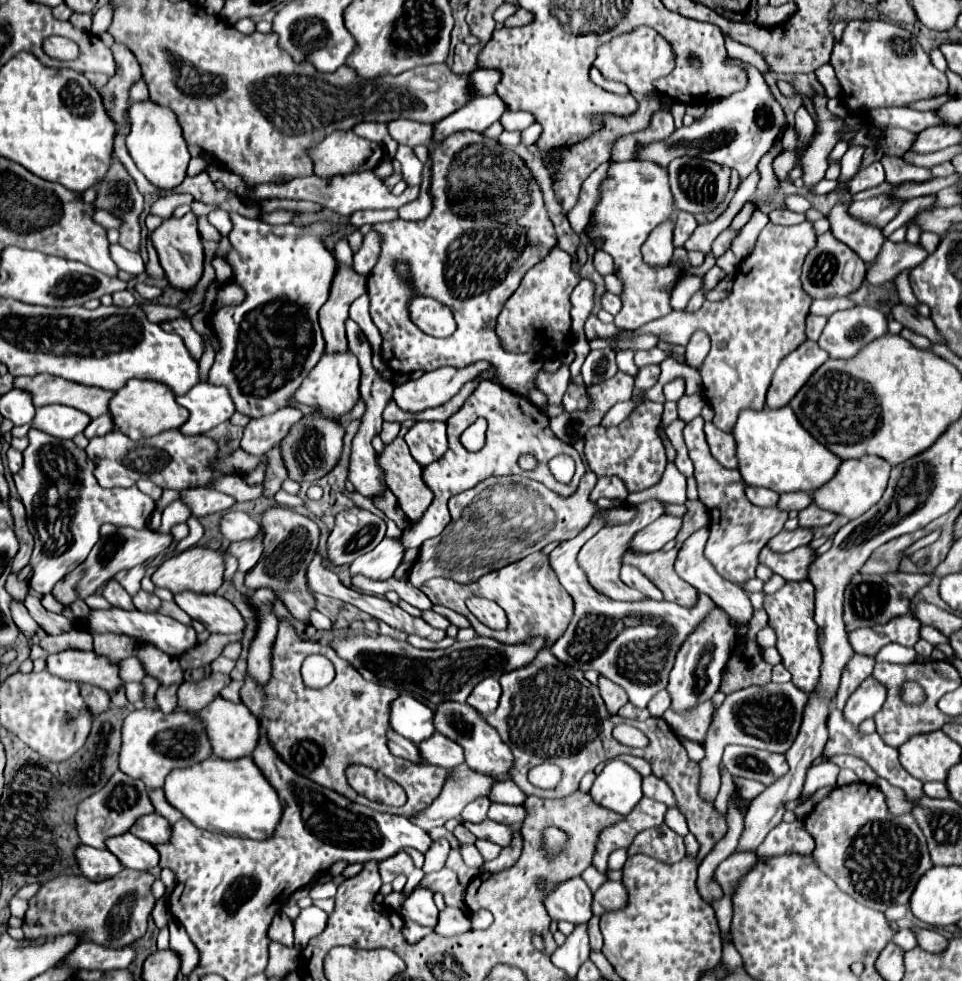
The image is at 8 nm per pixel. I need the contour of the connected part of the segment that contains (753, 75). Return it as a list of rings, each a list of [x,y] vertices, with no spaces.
[[[748,66],[748,76],[750,76],[750,80],[744,90],[734,92],[726,98],[712,100],[706,106],[706,112],[702,114],[702,118],[698,118],[690,128],[686,128],[686,126],[678,128],[668,140],[654,142],[654,144],[646,146],[640,152],[640,160],[660,162],[660,166],[666,168],[672,158],[676,158],[680,154],[694,154],[694,156],[724,164],[738,172],[740,182],[746,180],[748,174],[754,172],[758,160],[768,152],[768,148],[774,144],[774,140],[788,126],[786,114],[784,114],[780,102],[768,90],[764,76],[754,66]]]

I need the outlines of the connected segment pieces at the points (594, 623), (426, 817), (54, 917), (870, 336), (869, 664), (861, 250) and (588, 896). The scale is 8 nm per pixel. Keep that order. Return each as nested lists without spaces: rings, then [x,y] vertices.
[[[596,516],[596,522],[592,522],[588,530],[580,532],[576,538],[568,542],[560,542],[548,554],[548,562],[552,570],[556,572],[560,584],[566,588],[566,592],[574,600],[572,622],[568,624],[568,630],[552,646],[552,654],[556,654],[560,662],[568,662],[568,666],[578,668],[582,672],[598,670],[602,676],[624,686],[634,706],[646,708],[648,700],[656,692],[668,686],[668,674],[672,670],[672,662],[676,658],[676,650],[680,648],[680,642],[684,642],[684,636],[696,630],[696,626],[704,620],[704,614],[712,610],[714,602],[710,598],[704,598],[704,594],[700,594],[694,606],[684,608],[676,604],[652,602],[650,598],[644,598],[638,602],[620,602],[620,600],[612,600],[600,594],[588,582],[584,570],[578,566],[578,560],[576,560],[578,550],[600,528],[602,528],[602,522],[600,522],[600,516]]]
[[[466,764],[458,766],[450,772],[440,796],[428,808],[410,816],[410,820],[424,830],[444,826],[446,820],[460,818],[460,812],[472,798],[478,798],[480,794],[488,796],[492,784],[492,778],[486,774],[476,774],[474,770],[468,770]]]
[[[128,868],[102,882],[92,882],[84,876],[54,878],[52,882],[46,882],[28,902],[22,924],[24,936],[28,940],[38,940],[78,934],[82,942],[94,942],[110,950],[126,948],[146,934],[146,924],[156,902],[150,892],[152,882],[154,876],[150,872]]]
[[[854,306],[828,316],[818,346],[826,350],[830,358],[852,358],[866,344],[884,336],[886,332],[888,320],[880,310],[870,306]]]
[[[854,654],[848,664],[842,670],[842,682],[836,694],[836,708],[842,710],[844,702],[848,700],[848,694],[852,694],[874,670],[876,660],[872,656],[862,656],[862,654]]]
[[[838,204],[832,208],[832,212],[828,214],[828,222],[834,238],[850,246],[864,262],[870,262],[872,258],[876,258],[876,250],[880,250],[880,246],[886,240],[880,228],[854,222],[854,218],[848,214],[848,206],[844,204]]]
[[[580,876],[560,882],[550,892],[544,894],[544,908],[556,922],[560,920],[572,924],[588,922],[592,918],[590,904],[592,904],[592,892]]]

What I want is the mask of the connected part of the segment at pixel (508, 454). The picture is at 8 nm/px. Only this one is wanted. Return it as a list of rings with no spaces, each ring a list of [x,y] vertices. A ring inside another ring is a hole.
[[[482,382],[474,392],[472,396],[466,400],[466,404],[454,414],[448,418],[448,442],[450,442],[450,448],[448,448],[448,454],[444,454],[444,458],[440,458],[440,462],[432,462],[428,466],[422,468],[422,478],[426,482],[426,486],[432,490],[434,494],[434,500],[432,504],[428,506],[428,510],[424,512],[424,516],[410,524],[410,528],[404,530],[402,534],[402,546],[404,548],[420,548],[424,540],[428,538],[434,538],[438,536],[446,524],[451,522],[451,516],[448,510],[448,500],[450,496],[454,494],[460,494],[468,488],[474,488],[478,482],[490,478],[490,476],[506,476],[506,474],[518,474],[518,476],[528,476],[528,478],[534,478],[542,484],[546,484],[550,490],[554,490],[556,494],[560,496],[568,496],[568,494],[574,494],[576,488],[578,488],[578,480],[580,476],[586,472],[578,452],[572,448],[572,446],[564,446],[564,442],[560,442],[550,426],[548,426],[548,416],[536,406],[532,404],[526,396],[520,396],[496,382]],[[476,418],[486,418],[488,422],[488,430],[486,430],[486,444],[480,452],[468,452],[462,444],[460,444],[460,434],[476,422]],[[524,452],[530,452],[538,458],[540,466],[532,472],[524,472],[520,470],[518,466],[518,456],[524,454]],[[560,454],[568,454],[574,462],[576,462],[576,474],[572,478],[570,484],[560,484],[556,482],[556,478],[552,476],[552,472],[548,470],[548,460],[554,458],[554,456],[560,456]]]

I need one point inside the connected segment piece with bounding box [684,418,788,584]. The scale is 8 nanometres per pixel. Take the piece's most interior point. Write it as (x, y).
(738, 530)

